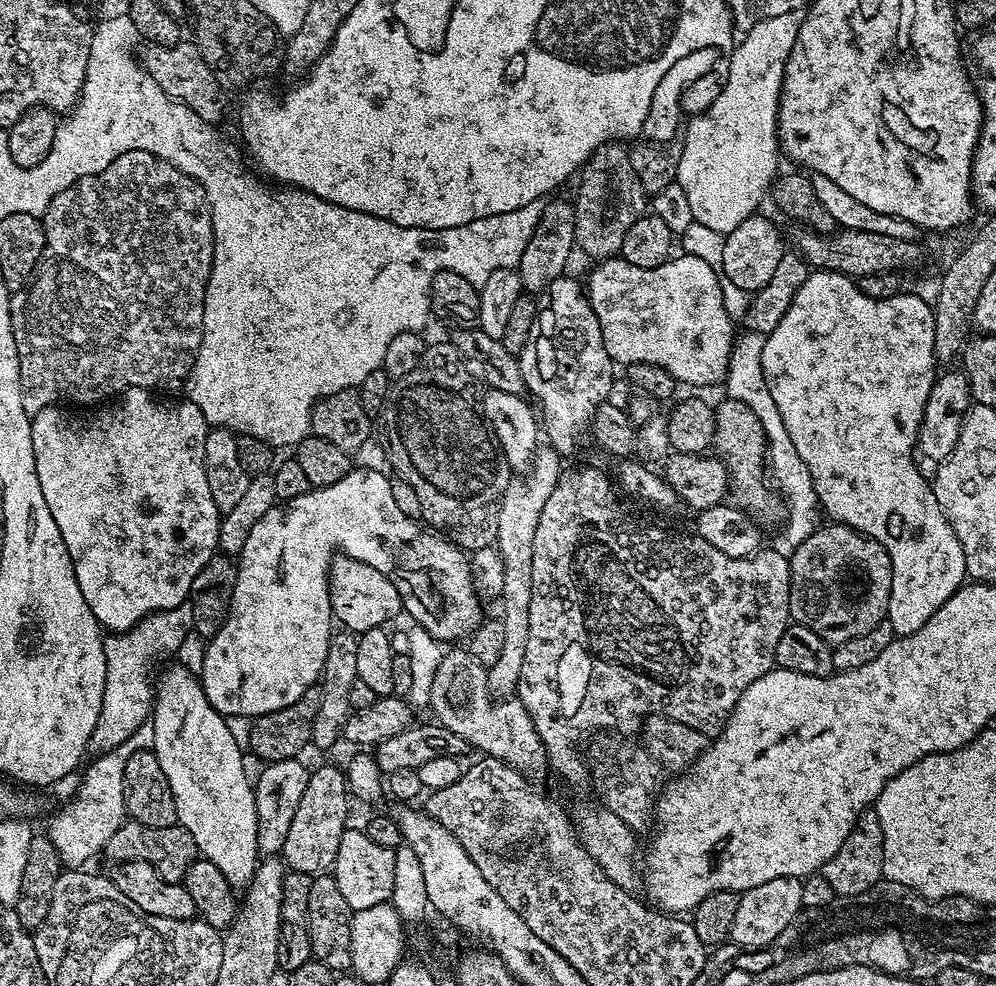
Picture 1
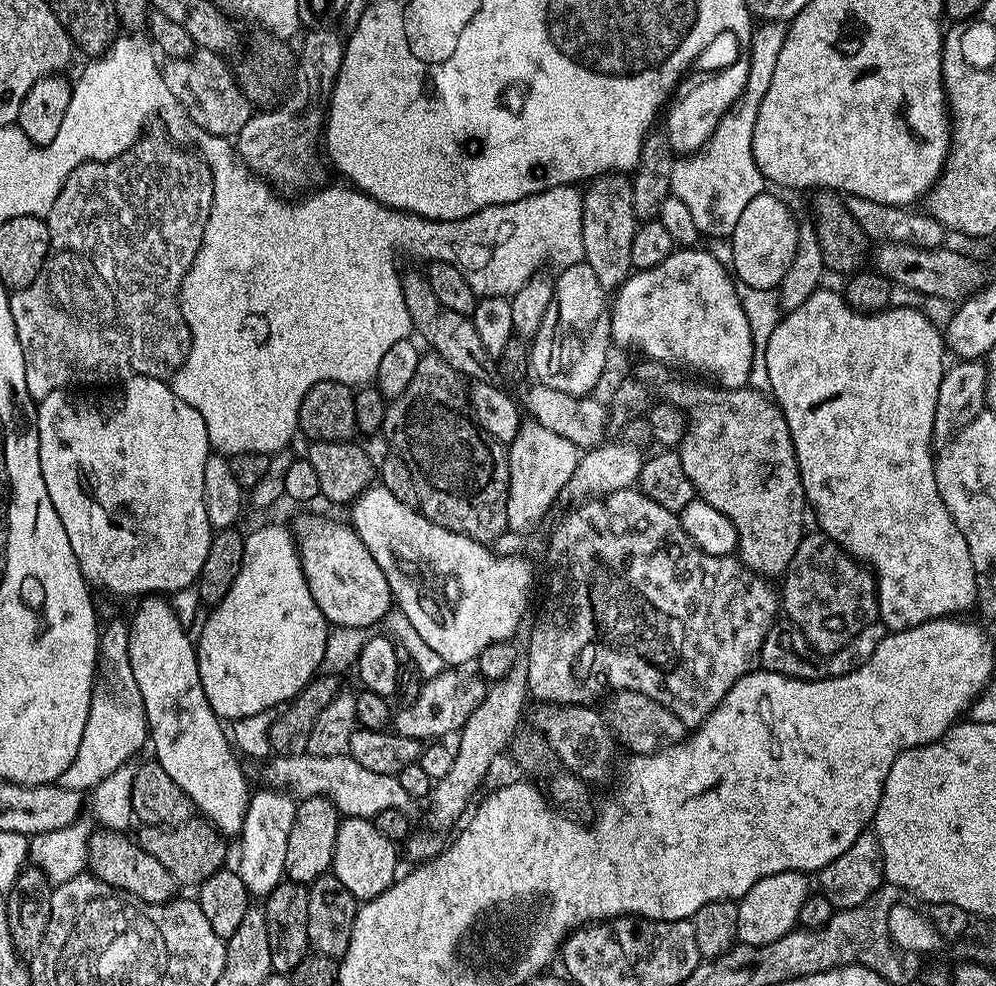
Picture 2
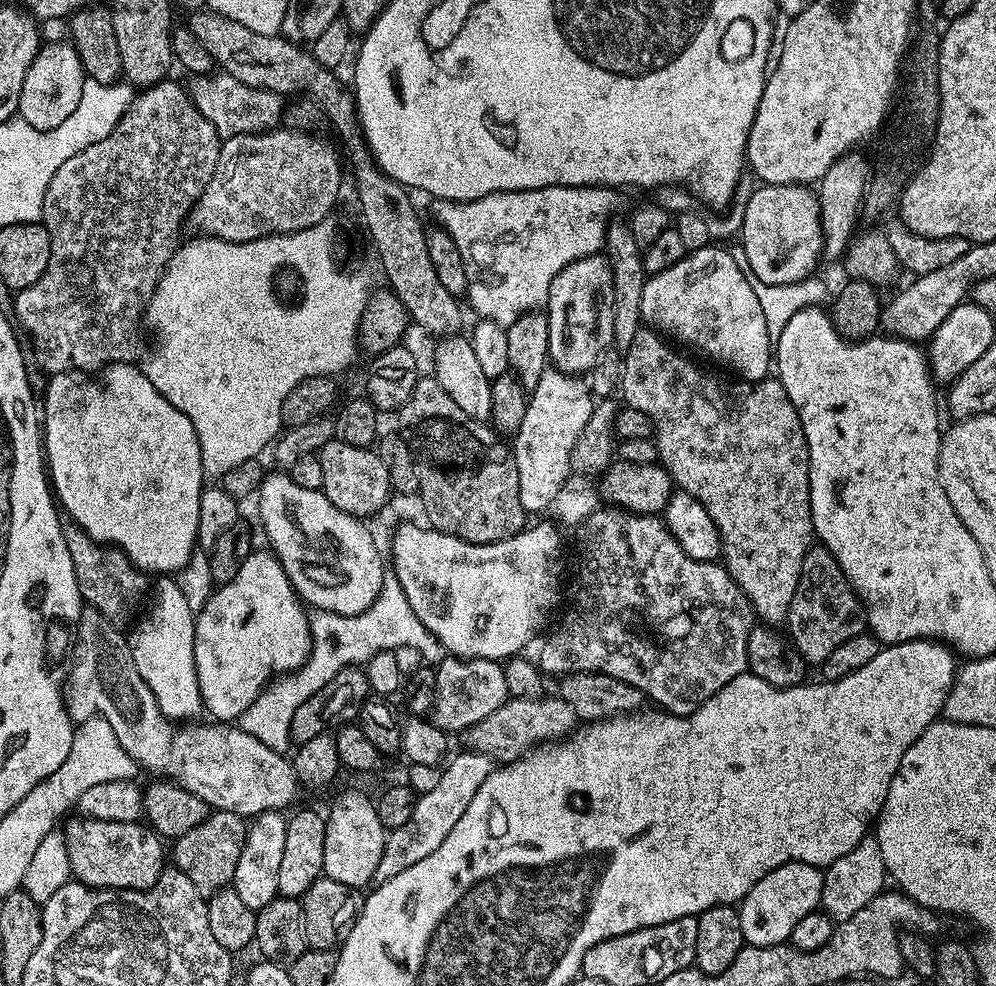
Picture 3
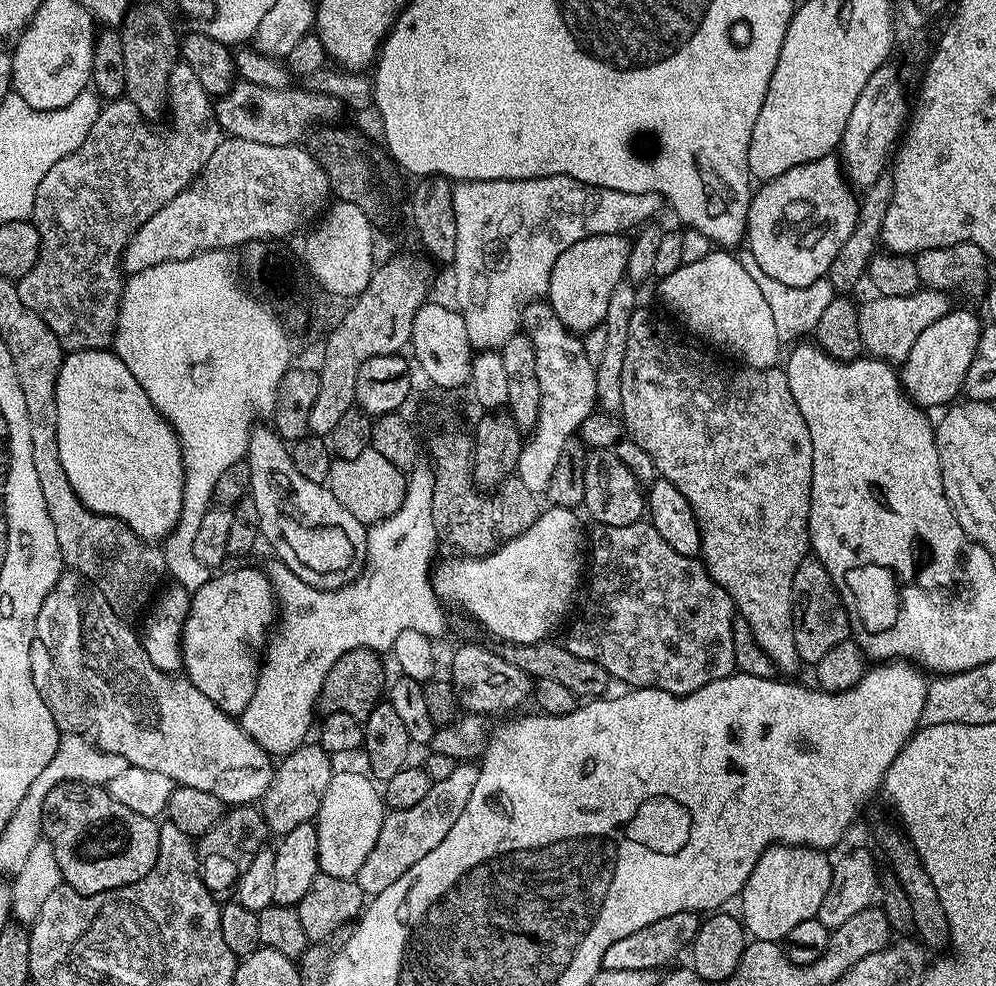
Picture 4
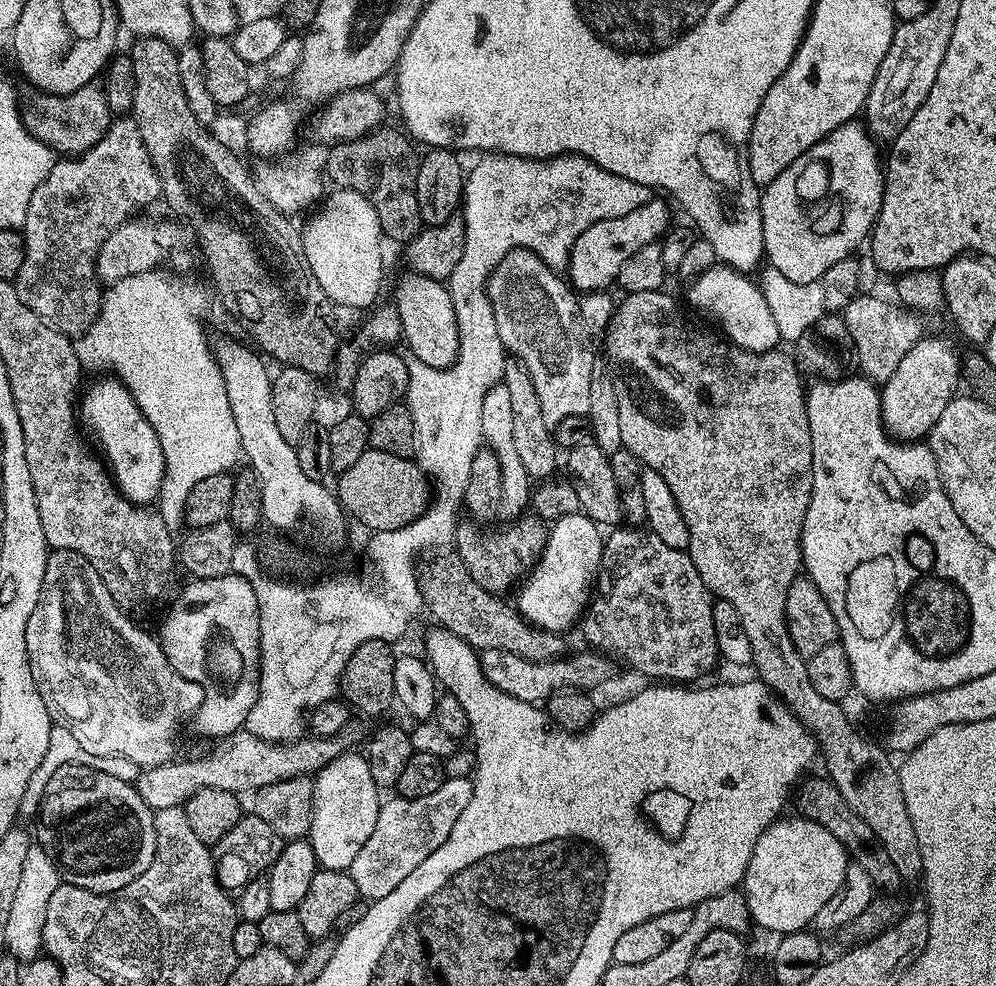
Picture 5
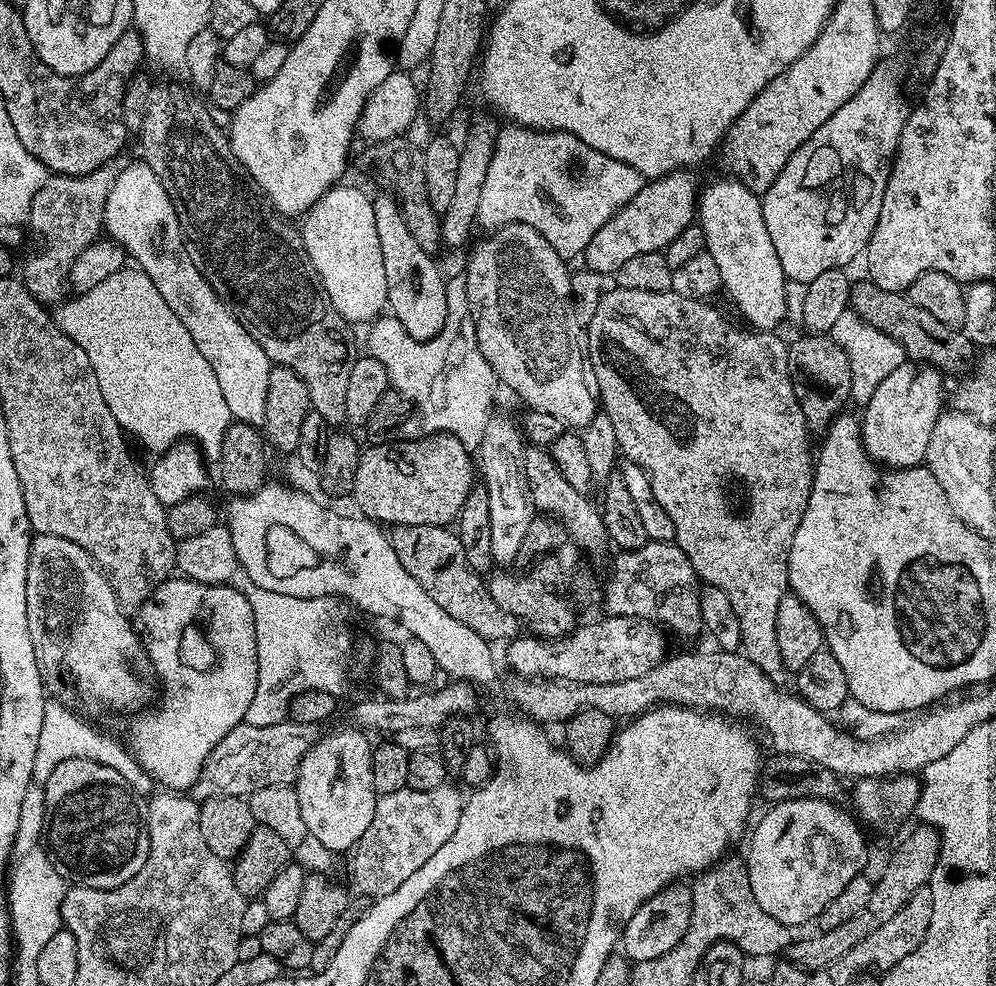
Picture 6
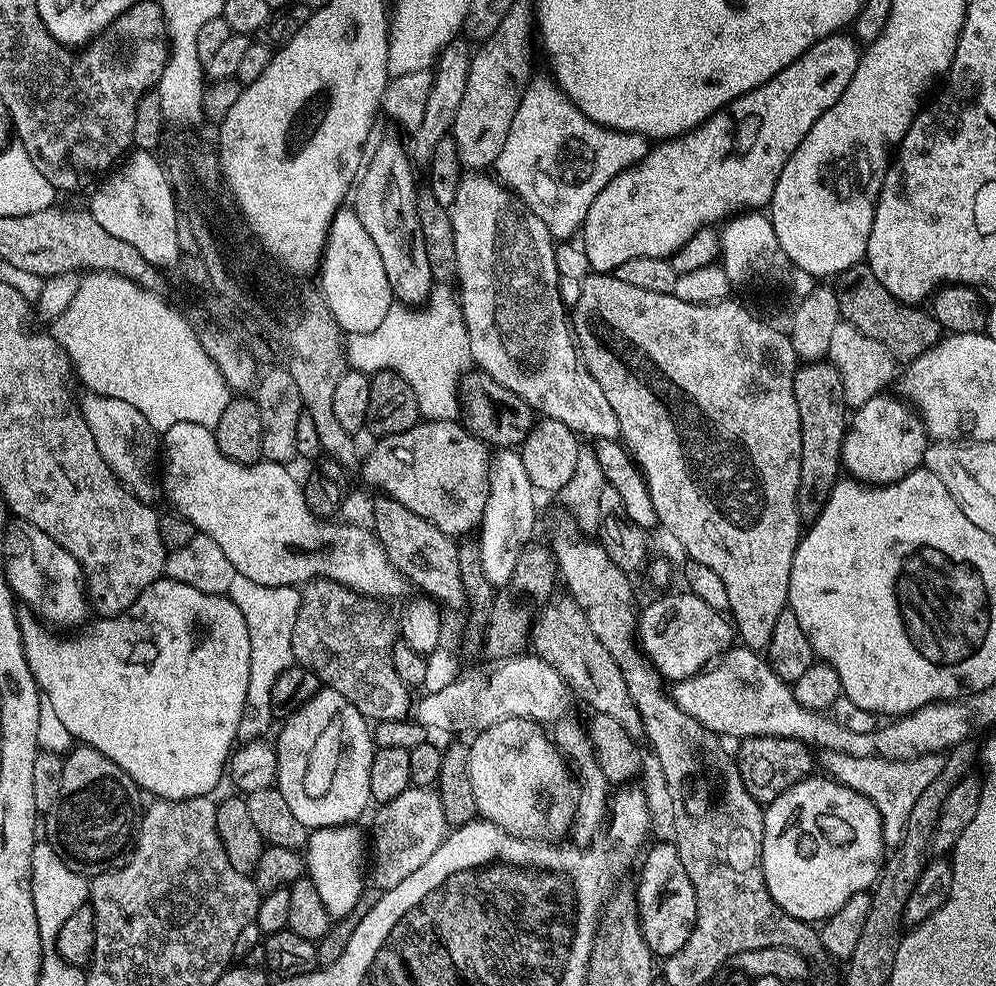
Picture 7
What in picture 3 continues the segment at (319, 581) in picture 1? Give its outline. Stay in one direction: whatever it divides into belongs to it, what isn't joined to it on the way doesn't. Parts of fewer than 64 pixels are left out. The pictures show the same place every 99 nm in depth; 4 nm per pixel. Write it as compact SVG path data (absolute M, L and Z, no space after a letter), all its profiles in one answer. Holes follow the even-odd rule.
M555 523L536 524L525 527L524 531L511 536L505 540L499 540L493 544L471 544L457 536L451 536L445 532L439 532L431 526L419 528L416 524L404 524L392 536L392 560L390 556L391 571L398 578L402 590L406 594L406 602L410 602L410 608L414 614L418 614L418 620L426 626L430 634L438 638L438 642L444 647L445 653L453 656L460 656L463 660L473 660L482 658L483 660L494 660L497 662L507 661L509 658L523 653L524 647L528 644L528 639L532 636L532 631L539 624L544 624L548 620L548 615L552 612L552 607L560 600L560 532L561 529ZM253 550L246 558L246 562L242 562L238 574L234 574L234 578L230 578L230 582L219 585L213 591L212 597L205 602L202 610L196 613L196 625L194 626L194 666L198 670L198 690L202 694L202 702L204 703L203 711L209 712L211 719L216 722L236 722L239 721L240 715L244 713L250 706L250 702L254 702L254 698L258 698L262 694L262 690L277 674L286 672L295 672L308 661L308 655L312 649L312 631L310 630L310 622L308 617L309 609L303 600L297 596L294 586L290 582L290 578L286 574L286 570L282 566L282 562L276 557L276 553L271 550Z

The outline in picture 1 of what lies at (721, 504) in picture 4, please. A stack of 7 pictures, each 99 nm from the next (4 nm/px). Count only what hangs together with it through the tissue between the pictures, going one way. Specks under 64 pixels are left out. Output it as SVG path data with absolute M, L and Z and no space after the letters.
M724 398L718 404L714 452L728 468L731 499L749 514L766 511L772 504L774 492L766 483L766 441L762 422L758 422L754 410L731 398Z

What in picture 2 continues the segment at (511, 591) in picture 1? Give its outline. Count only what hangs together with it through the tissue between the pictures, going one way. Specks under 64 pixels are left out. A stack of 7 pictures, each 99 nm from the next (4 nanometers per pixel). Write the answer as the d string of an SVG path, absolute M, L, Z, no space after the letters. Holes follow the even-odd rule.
M535 422L521 423L518 434L507 445L507 450L508 528L517 534L525 534L551 510L552 503L567 489L570 474L574 474L582 452L562 434L556 434L554 430L548 430L546 426ZM520 658L511 667L510 674L506 674L506 678L491 681L487 685L482 702L473 710L470 718L465 722L464 727L460 729L458 733L458 739L460 741L455 741L454 744L456 750L454 762L450 766L450 770L446 770L446 778L435 781L430 793L430 801L432 800L432 824L434 827L448 828L460 815L463 817L469 811L470 805L473 803L472 795L479 790L480 783L487 778L488 771L492 768L492 763L499 758L500 751L503 748L505 751L517 735L518 729L521 727L521 725L519 726L520 715L524 712L524 703L527 700L530 700L530 693L528 691L528 661L527 659Z

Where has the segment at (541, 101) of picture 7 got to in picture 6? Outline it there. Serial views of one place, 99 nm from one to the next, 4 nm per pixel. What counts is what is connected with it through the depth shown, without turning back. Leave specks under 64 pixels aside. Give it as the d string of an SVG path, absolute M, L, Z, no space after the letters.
M508 126L512 128L504 128L501 127L499 129L497 138L496 138L496 149L494 150L494 154L490 158L490 168L486 170L486 180L482 182L482 196L480 201L478 202L478 210L476 211L476 218L479 224L479 227L484 227L484 230L492 230L501 224L525 224L526 226L534 226L534 230L538 230L538 234L542 234L546 238L546 242L550 242L550 246L554 246L554 250L556 253L565 258L571 258L571 256L579 257L582 253L588 249L588 243L590 242L590 238L594 238L594 234L598 234L598 230L602 228L602 226L606 223L608 219L614 213L621 208L622 206L626 206L626 202L630 202L630 198L634 198L634 194L638 194L638 190L642 190L642 186L646 182L646 178L643 174L641 174L638 170L634 168L634 166L630 166L626 162L618 162L614 158L610 158L606 154L602 154L598 150L594 150L594 146L586 146L586 142L582 142L582 138L578 138L574 134L570 134L569 132L541 132L539 130L533 130L530 128L521 128L519 126Z

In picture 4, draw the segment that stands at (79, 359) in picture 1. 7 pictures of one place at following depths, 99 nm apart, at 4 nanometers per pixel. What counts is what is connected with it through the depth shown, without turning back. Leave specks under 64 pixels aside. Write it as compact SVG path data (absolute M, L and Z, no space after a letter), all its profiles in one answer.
M177 62L174 70L170 70L166 108L170 116L172 112L172 125L165 132L159 132L156 129L157 125L145 120L140 115L139 110L127 98L107 101L97 111L94 126L90 126L90 130L86 134L82 146L78 146L78 150L66 154L66 158L54 162L54 166L50 166L50 170L46 170L46 178L42 178L42 182L38 186L38 194L34 194L34 210L30 219L38 230L40 253L38 254L38 262L34 262L34 270L30 270L30 274L26 274L22 279L15 281L15 286L18 290L18 298L22 298L22 306L34 310L34 314L38 314L38 318L42 318L42 322L46 322L46 326L50 326L50 330L58 338L60 347L68 352L81 352L82 350L90 350L91 348L104 350L113 343L116 335L118 314L120 313L120 299L124 296L124 286L126 283L126 276L122 271L122 257L124 248L128 244L128 239L145 222L150 218L154 218L154 214L158 214L158 210L162 210L162 206L166 206L166 202L170 202L183 188L187 188L200 175L200 172L210 158L210 154L214 154L214 150L218 150L222 133L220 123L216 117L213 97L209 96L206 90L202 90L202 81L194 75L194 70L190 70L190 66L186 66L183 62Z

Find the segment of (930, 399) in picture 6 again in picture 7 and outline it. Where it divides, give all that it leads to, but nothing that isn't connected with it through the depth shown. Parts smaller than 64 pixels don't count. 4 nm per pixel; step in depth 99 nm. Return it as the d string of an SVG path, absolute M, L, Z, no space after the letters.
M881 394L870 398L851 413L848 433L842 446L842 468L851 479L862 484L893 484L924 463L930 437L920 420L920 413L899 395Z

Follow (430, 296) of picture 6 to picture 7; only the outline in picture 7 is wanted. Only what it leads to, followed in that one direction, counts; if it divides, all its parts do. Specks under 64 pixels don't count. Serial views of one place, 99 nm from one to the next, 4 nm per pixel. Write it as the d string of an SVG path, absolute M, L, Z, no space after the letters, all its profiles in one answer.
M384 140L377 146L376 153L367 157L354 188L358 218L362 218L366 234L374 238L374 246L378 246L378 254L382 254L382 266L386 266L393 297L404 306L423 305L434 287L430 262L426 258L426 242L418 222L418 183L412 177L412 168L414 164L405 145L403 148L396 140Z

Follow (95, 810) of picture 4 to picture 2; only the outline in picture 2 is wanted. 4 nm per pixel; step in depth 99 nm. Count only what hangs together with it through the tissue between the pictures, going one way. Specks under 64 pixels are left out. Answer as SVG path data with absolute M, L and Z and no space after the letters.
M96 830L89 838L88 865L91 875L110 886L120 888L132 896L151 904L167 904L177 895L178 885L174 877L158 862L142 850L131 835L123 831Z

